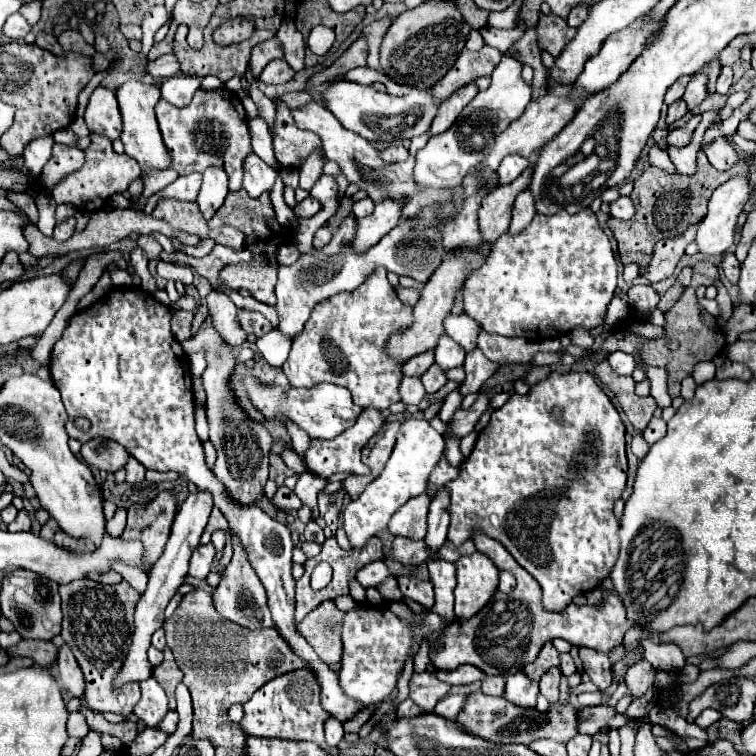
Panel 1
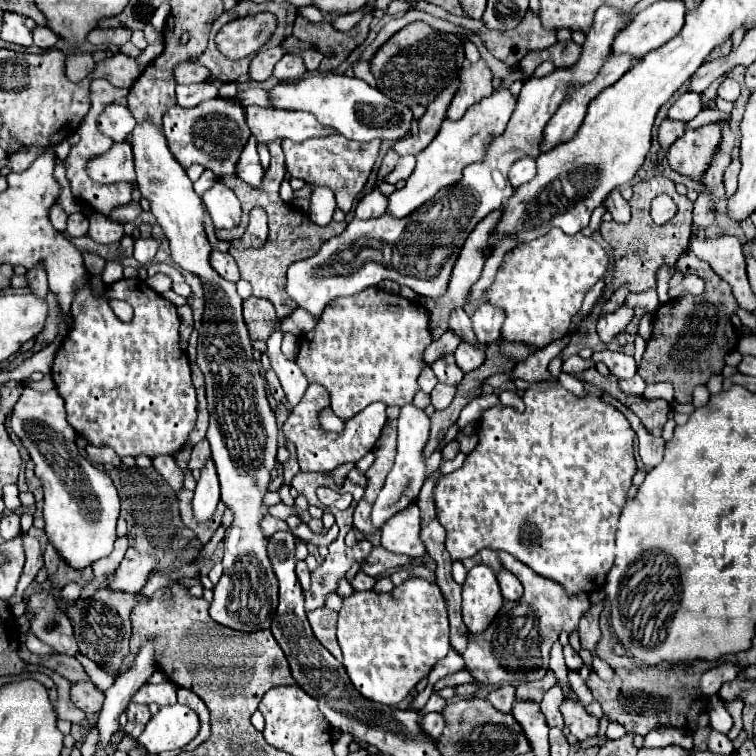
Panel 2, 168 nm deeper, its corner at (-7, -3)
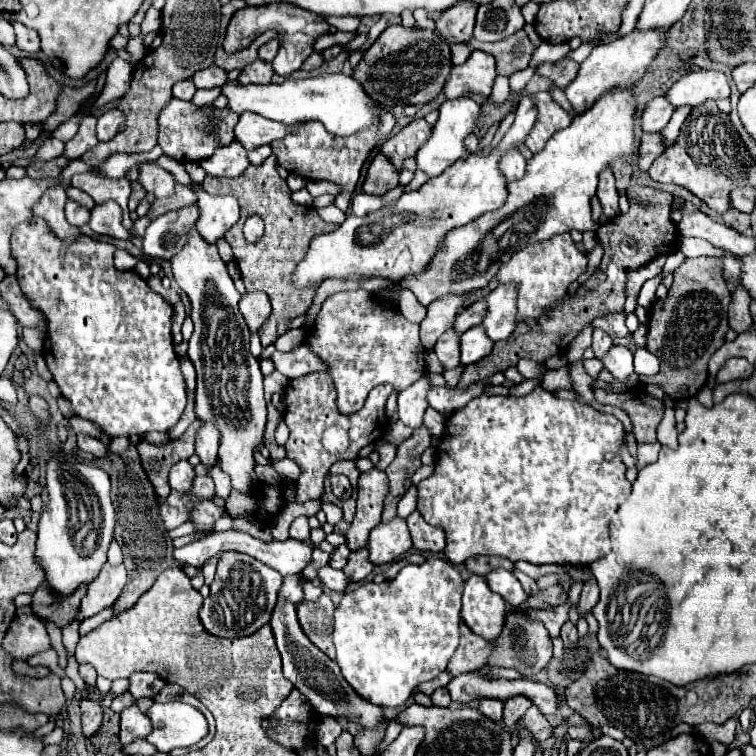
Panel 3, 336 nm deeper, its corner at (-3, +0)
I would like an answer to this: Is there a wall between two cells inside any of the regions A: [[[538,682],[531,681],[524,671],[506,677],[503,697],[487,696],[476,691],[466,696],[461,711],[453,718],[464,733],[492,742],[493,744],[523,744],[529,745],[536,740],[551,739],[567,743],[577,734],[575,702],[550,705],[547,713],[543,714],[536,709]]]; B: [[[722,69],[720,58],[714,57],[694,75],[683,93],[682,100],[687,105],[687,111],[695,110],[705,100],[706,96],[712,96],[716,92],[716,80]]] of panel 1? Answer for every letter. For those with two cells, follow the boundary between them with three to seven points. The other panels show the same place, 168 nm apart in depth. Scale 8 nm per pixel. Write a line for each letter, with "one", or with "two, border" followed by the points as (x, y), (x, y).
A: two, border (503, 697), (516, 706), (535, 708)
B: two, border (699, 72), (703, 72), (706, 75), (705, 87), (707, 95)

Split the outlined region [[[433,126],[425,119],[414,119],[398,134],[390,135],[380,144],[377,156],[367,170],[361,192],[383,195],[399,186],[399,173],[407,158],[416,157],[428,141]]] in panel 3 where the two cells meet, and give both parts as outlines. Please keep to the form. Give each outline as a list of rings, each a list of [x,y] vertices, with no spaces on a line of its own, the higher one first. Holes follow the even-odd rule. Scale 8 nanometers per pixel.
[[[414,119],[398,134],[390,135],[380,144],[379,154],[385,158],[396,172],[403,171],[407,158],[416,157],[422,145],[428,141],[433,126],[425,119]]]
[[[378,153],[367,170],[361,192],[383,195],[399,186],[399,173]]]

